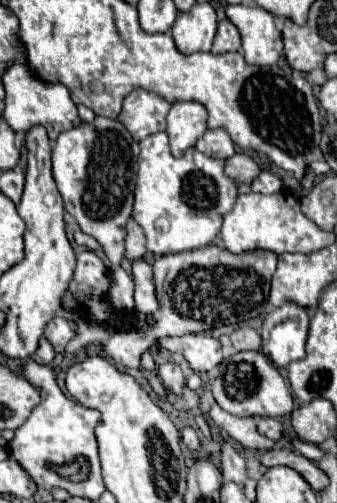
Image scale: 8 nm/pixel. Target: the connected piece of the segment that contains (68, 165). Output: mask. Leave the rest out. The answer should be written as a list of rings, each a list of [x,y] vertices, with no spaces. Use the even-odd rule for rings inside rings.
[[[96,117],[94,123],[84,123],[76,129],[60,133],[54,149],[52,149],[52,171],[54,179],[58,185],[58,191],[64,199],[66,211],[78,221],[80,229],[88,235],[92,235],[104,249],[106,257],[110,259],[110,271],[112,271],[112,287],[110,287],[110,297],[116,309],[132,311],[134,309],[134,281],[126,271],[120,267],[120,259],[124,257],[124,237],[126,237],[126,221],[130,219],[132,205],[134,205],[134,181],[136,181],[136,165],[138,165],[138,153],[140,147],[124,129],[122,123],[116,119],[106,119],[106,117]]]

